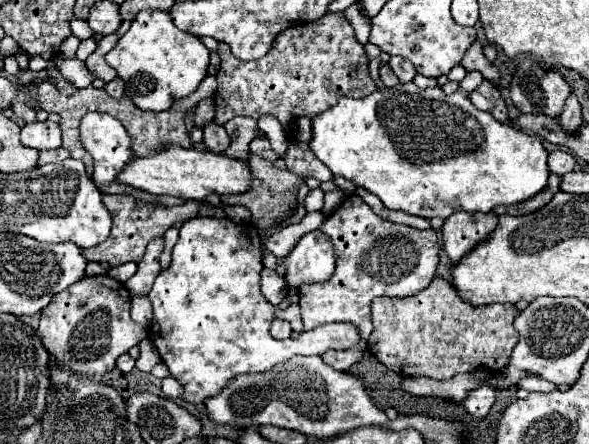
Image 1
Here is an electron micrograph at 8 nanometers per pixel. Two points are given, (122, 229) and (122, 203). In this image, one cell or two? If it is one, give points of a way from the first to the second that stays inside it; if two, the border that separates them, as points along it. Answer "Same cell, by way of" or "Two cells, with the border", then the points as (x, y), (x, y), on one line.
Same cell, by way of (124, 214)

